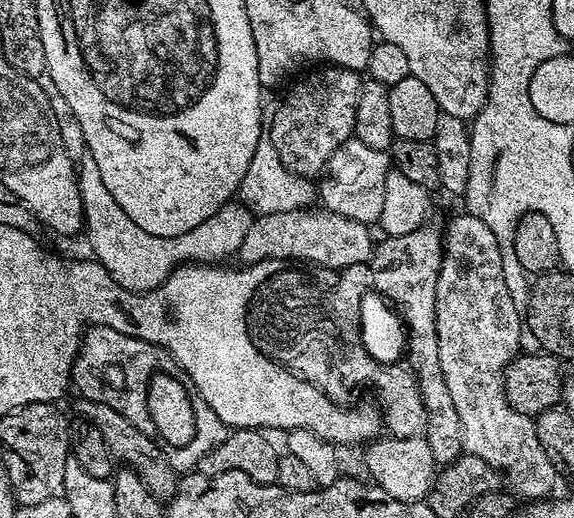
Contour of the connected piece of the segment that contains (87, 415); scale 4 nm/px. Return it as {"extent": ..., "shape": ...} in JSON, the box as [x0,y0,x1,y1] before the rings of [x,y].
{"extent":[75,398,177,500],"shape":[[[80,398],[77,403],[75,413],[85,418],[87,422],[93,422],[98,432],[102,432],[112,457],[117,463],[123,464],[127,469],[135,470],[140,475],[142,484],[146,484],[146,488],[150,488],[150,492],[156,498],[167,500],[175,494],[177,471],[173,470],[166,460],[166,456],[160,450],[160,442],[156,438],[146,436],[146,432],[134,428],[134,424],[130,424],[130,420],[122,416],[122,412],[110,408],[105,402],[92,402],[89,398]]]}

